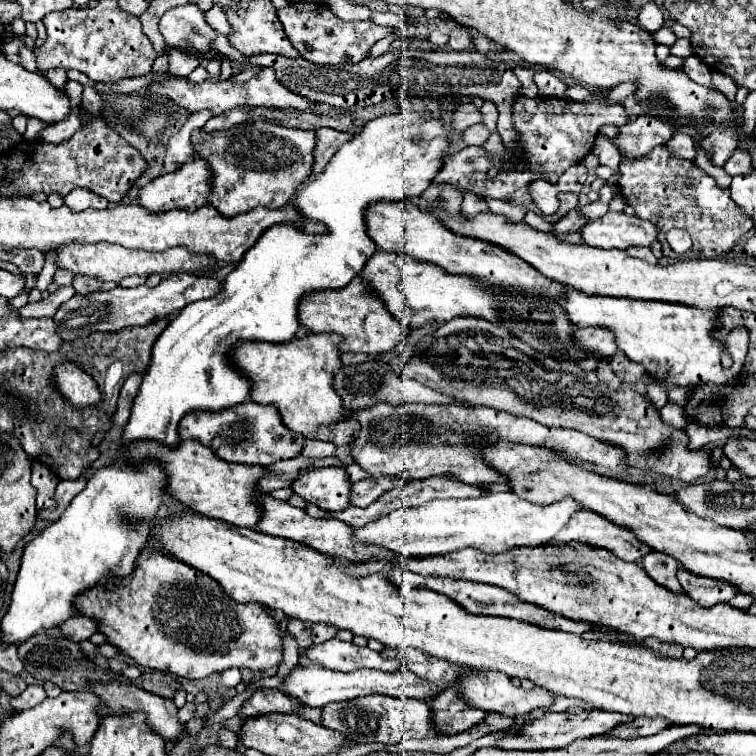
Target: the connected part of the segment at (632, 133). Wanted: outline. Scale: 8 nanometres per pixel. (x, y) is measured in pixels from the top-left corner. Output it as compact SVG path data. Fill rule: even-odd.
M642 113L636 119L632 119L626 125L626 131L618 133L618 137L614 137L612 143L624 157L638 159L642 155L648 155L654 147L666 143L674 135L672 129L674 125L670 125L670 121L652 113Z

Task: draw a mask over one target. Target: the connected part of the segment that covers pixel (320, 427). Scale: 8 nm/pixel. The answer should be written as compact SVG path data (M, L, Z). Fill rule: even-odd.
M308 333L304 337L296 337L292 343L240 343L236 351L232 351L232 359L236 359L238 367L246 371L248 379L252 379L252 401L258 405L276 405L282 423L308 439L330 441L334 445L348 445L352 435L360 429L358 421L342 417L342 399L332 389L332 377L336 373L336 365L340 365L340 351L336 349L340 337L330 333Z

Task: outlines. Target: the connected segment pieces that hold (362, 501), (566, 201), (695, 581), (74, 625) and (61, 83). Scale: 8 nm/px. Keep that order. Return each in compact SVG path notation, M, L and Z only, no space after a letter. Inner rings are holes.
M368 477L356 481L352 483L352 507L368 507L392 487L394 487L394 479L386 479L386 477Z
M560 193L558 195L558 199L560 199L560 209L554 213L554 215L542 215L548 223L556 223L556 221L560 221L566 213L570 213L576 205L578 205L578 193Z
M682 567L678 571L678 581L682 583L686 595L690 599L694 599L696 603L702 603L702 607L726 603L738 593L736 587L730 585L730 583L724 583L724 581L718 581L718 579L708 579L708 577L696 577Z
M74 615L72 619L68 619L68 623L60 623L58 629L66 639L72 639L74 643L80 643L80 641L88 639L90 635L94 635L98 631L98 623L94 619Z
M54 69L54 71L48 71L48 81L52 83L52 87L54 87L54 89L58 89L58 91L64 91L64 87L66 87L66 81L68 81L68 77L66 77L66 71L64 71L64 69Z

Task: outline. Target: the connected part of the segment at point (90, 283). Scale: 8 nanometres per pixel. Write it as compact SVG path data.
M74 277L74 281L72 281L72 287L74 287L74 291L76 293L80 293L80 295L88 295L88 293L94 293L94 291L98 291L100 287L102 287L102 283L100 281L94 281L94 279L88 279L88 277Z

